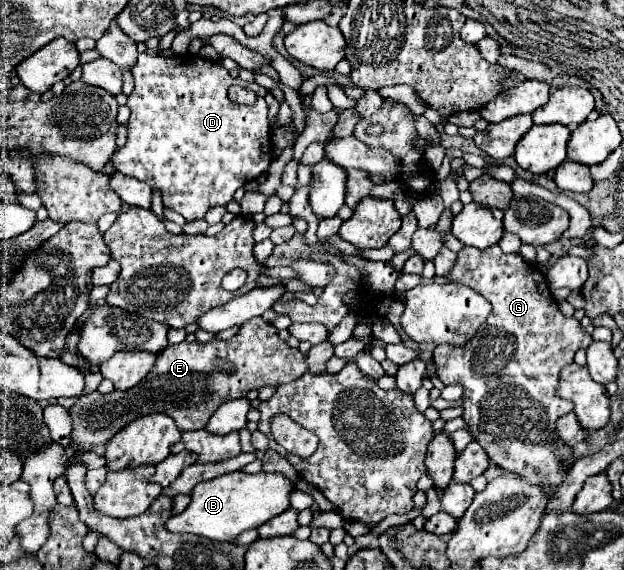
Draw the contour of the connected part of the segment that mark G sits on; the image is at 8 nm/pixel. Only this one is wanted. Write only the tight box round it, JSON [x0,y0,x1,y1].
[434,246,592,494]

